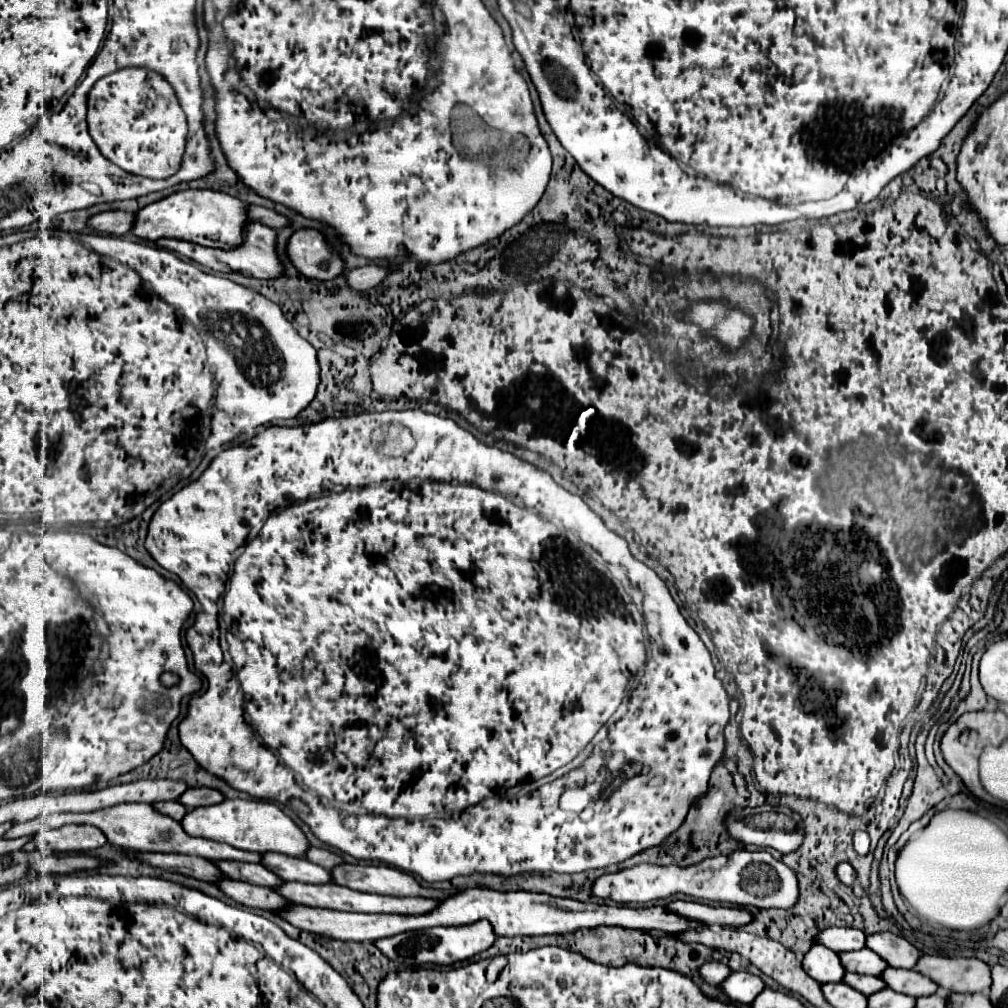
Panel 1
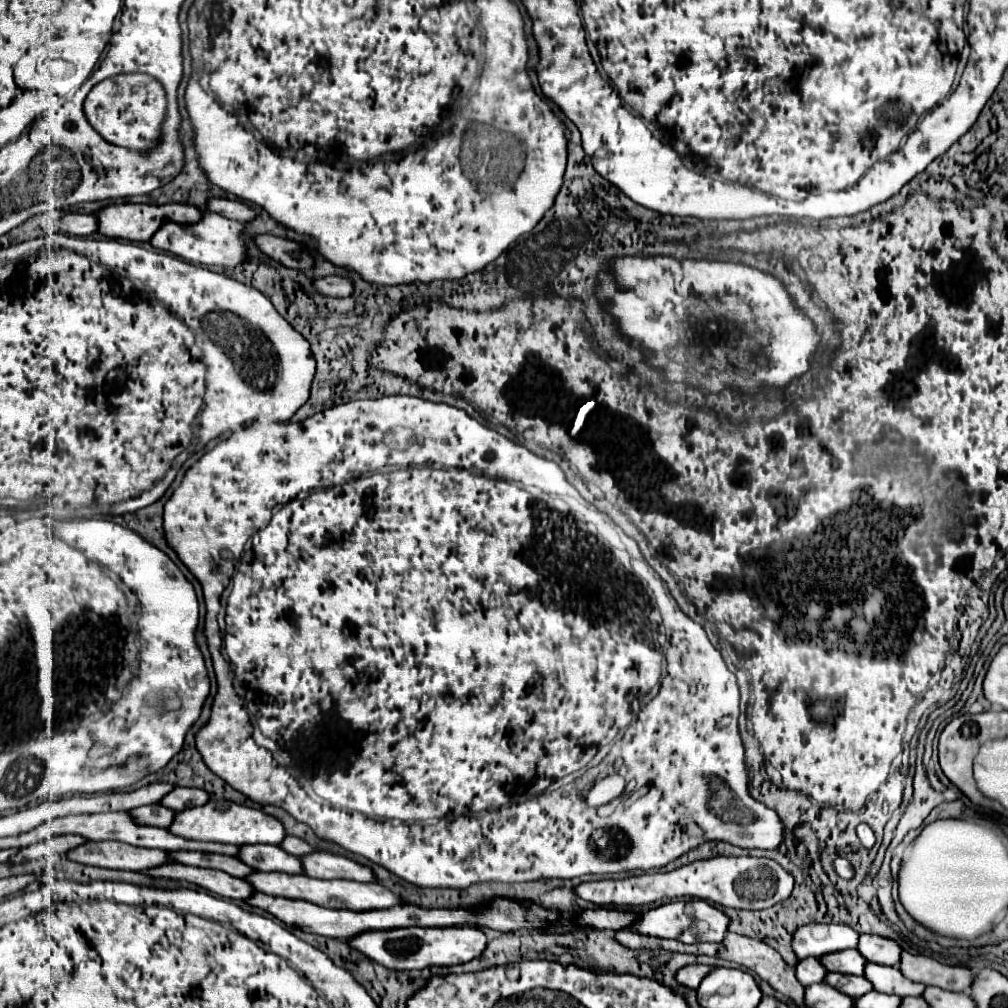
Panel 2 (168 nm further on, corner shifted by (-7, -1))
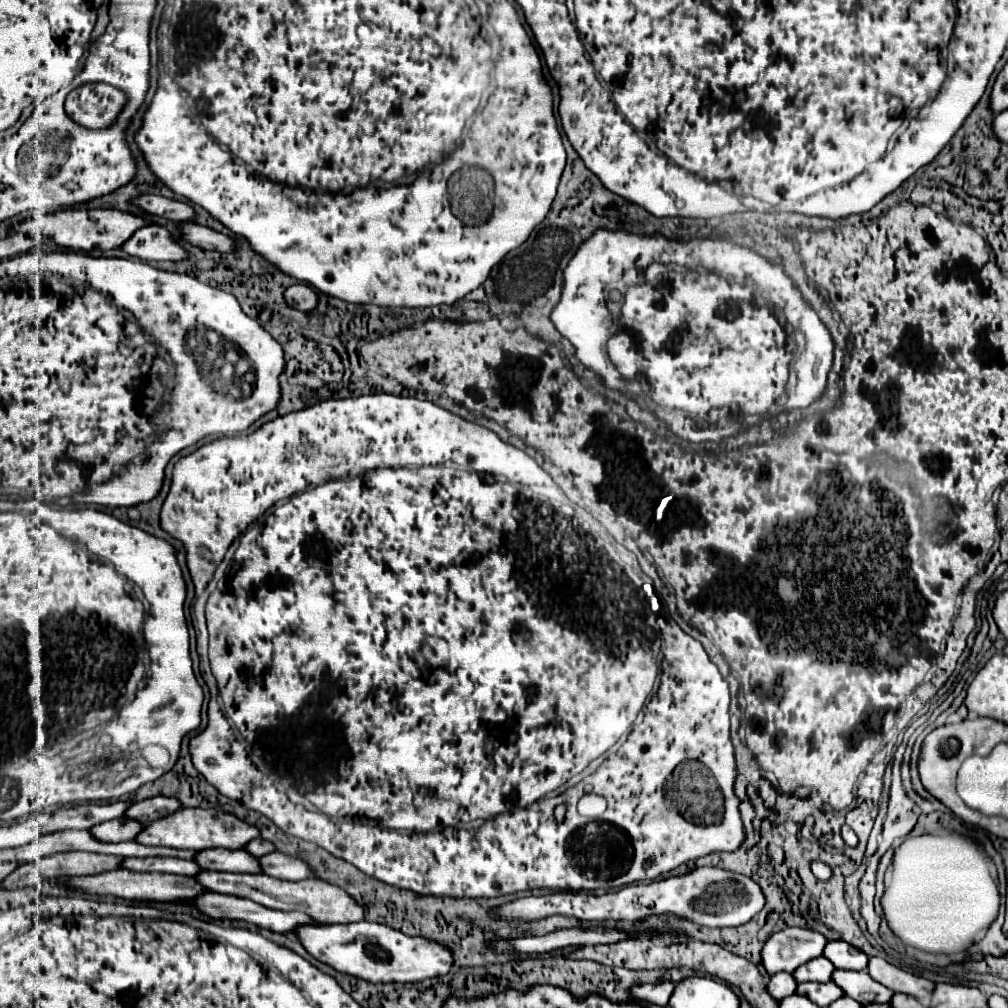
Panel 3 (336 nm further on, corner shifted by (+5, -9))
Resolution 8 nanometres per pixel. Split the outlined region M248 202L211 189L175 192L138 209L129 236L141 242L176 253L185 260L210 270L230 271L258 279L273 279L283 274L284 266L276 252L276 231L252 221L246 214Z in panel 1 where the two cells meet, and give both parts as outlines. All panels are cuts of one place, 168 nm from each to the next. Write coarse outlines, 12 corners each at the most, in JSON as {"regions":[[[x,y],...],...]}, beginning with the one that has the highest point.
{"regions":[[[211,189],[138,209],[129,236],[224,250],[241,241],[248,202]],[[250,220],[227,250],[177,238],[153,245],[210,272],[273,279],[274,228]]]}

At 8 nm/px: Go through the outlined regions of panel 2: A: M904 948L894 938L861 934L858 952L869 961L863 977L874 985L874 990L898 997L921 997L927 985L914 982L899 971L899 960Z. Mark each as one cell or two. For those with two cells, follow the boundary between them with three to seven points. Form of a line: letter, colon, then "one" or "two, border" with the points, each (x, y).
A: two, border (869, 962), (884, 965), (898, 967)

